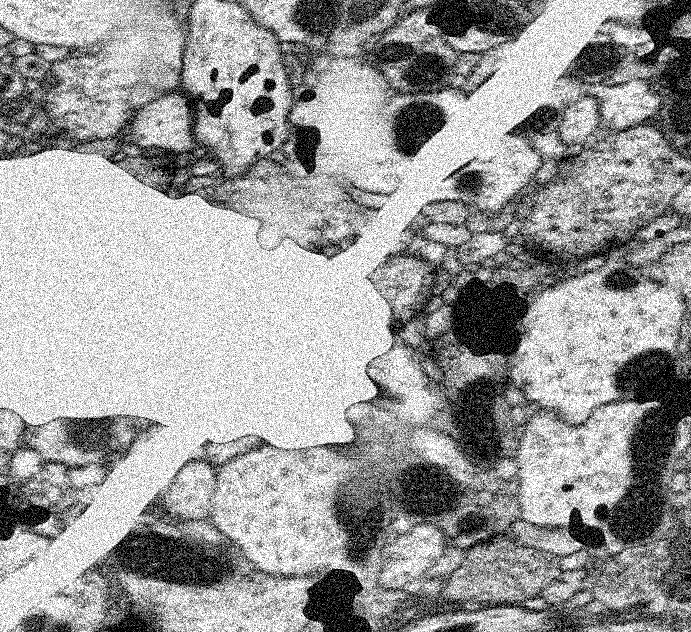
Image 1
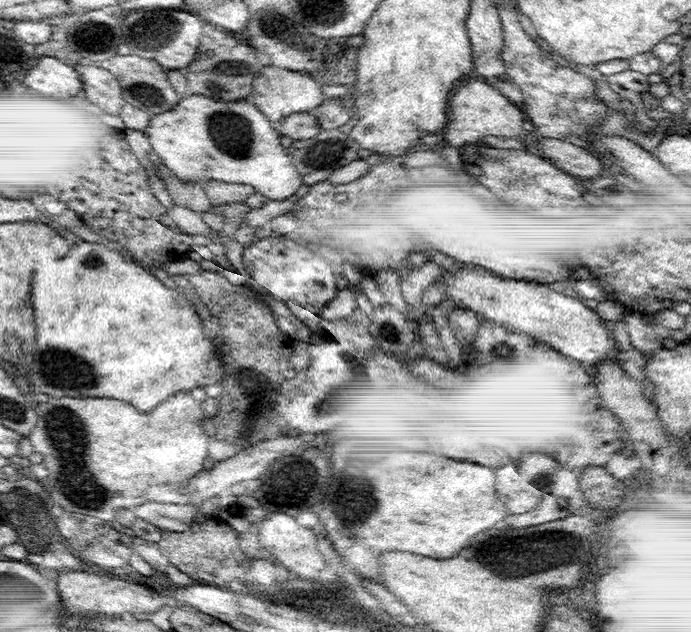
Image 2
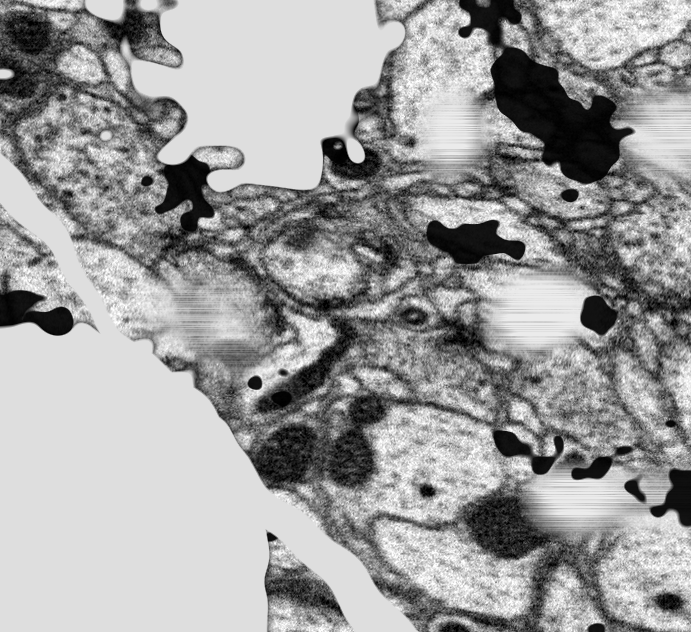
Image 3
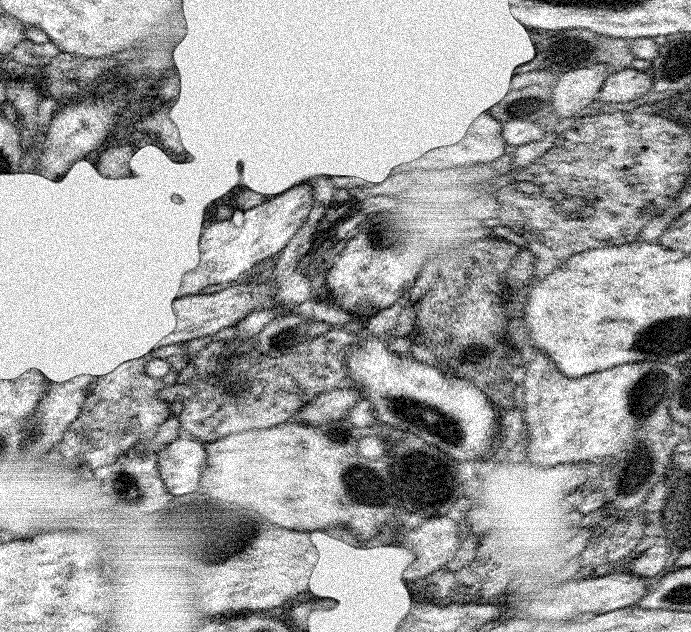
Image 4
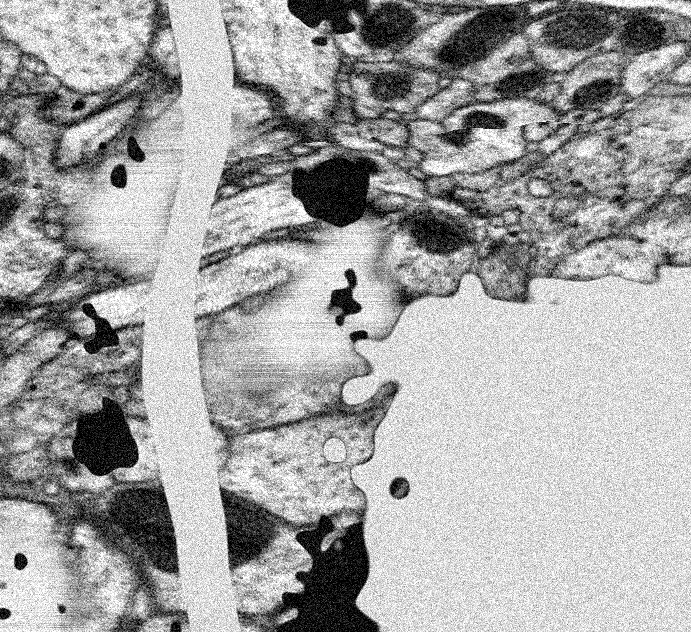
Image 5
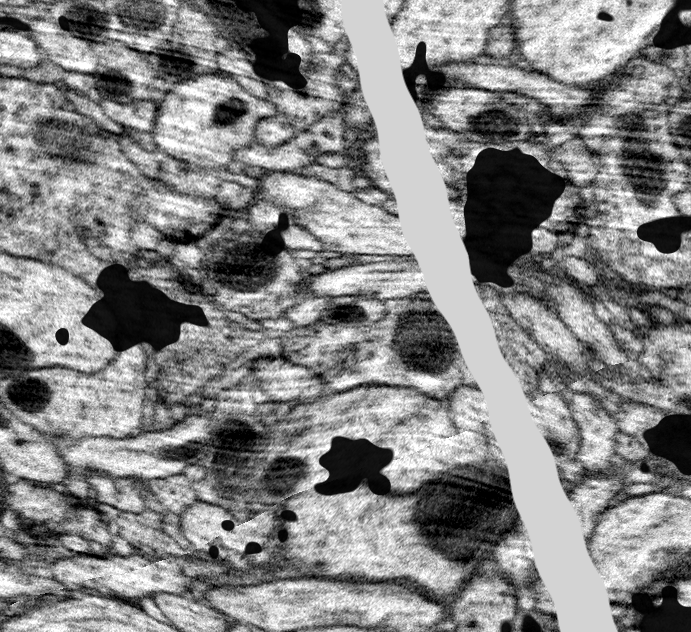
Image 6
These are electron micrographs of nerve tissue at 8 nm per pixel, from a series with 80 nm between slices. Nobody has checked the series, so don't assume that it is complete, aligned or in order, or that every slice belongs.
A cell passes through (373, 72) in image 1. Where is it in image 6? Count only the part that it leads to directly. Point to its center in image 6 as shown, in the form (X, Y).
(233, 63)

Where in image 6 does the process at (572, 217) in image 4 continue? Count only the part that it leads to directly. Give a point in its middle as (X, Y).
(40, 179)

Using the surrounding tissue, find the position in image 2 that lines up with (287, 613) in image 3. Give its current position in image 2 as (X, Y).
(302, 612)

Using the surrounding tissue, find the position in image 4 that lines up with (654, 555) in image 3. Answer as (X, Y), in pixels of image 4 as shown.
(47, 587)

